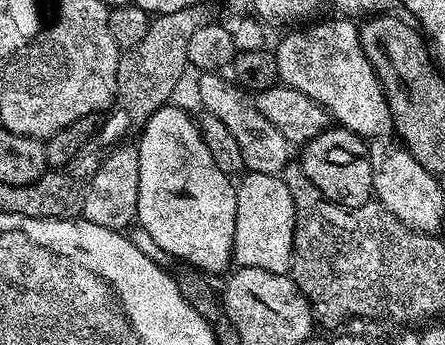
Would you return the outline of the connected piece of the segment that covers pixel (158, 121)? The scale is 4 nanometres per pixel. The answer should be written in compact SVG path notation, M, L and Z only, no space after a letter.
M175 102L164 104L163 107L158 108L158 110L147 119L147 123L143 125L137 136L137 147L139 149L139 181L137 182L138 227L143 228L145 234L149 234L149 238L153 238L153 242L157 242L157 246L161 246L161 250L167 252L168 257L174 258L174 256L176 256L177 259L184 260L187 266L203 274L223 271L223 273L226 273L233 264L233 234L237 230L236 185L233 183L232 177L225 175L221 169L217 167L217 162L213 162L213 154L201 134L196 117L194 115L191 117L185 109L178 108Z

